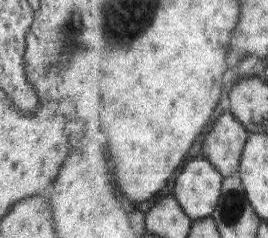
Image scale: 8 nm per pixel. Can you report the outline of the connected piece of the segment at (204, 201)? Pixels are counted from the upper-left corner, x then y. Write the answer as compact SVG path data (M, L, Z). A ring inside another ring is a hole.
M208 158L196 159L176 177L172 194L182 202L184 209L196 220L214 216L227 179L218 166Z

